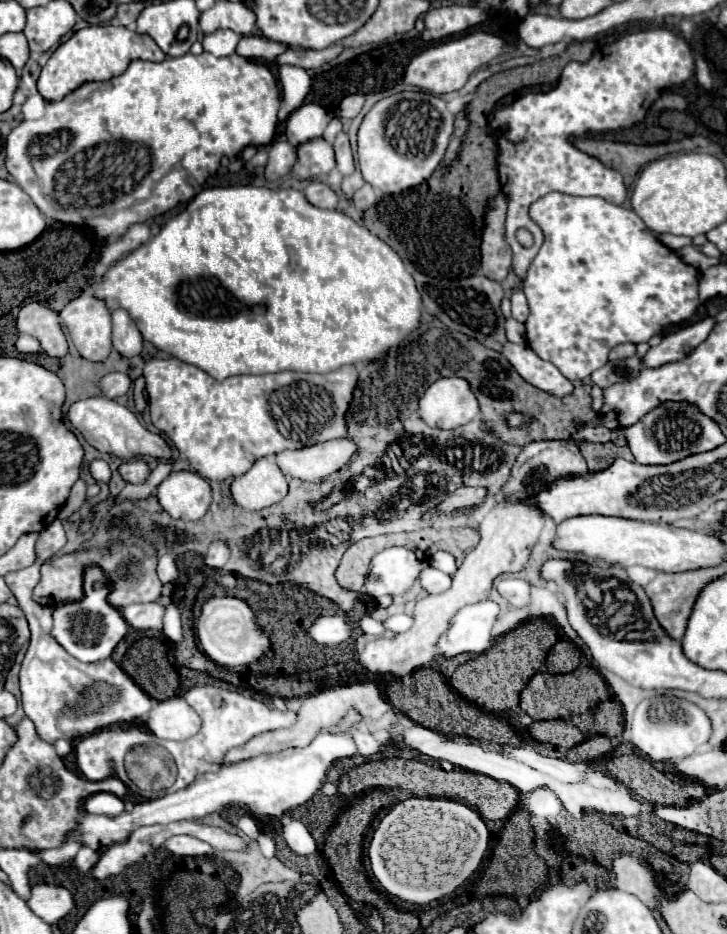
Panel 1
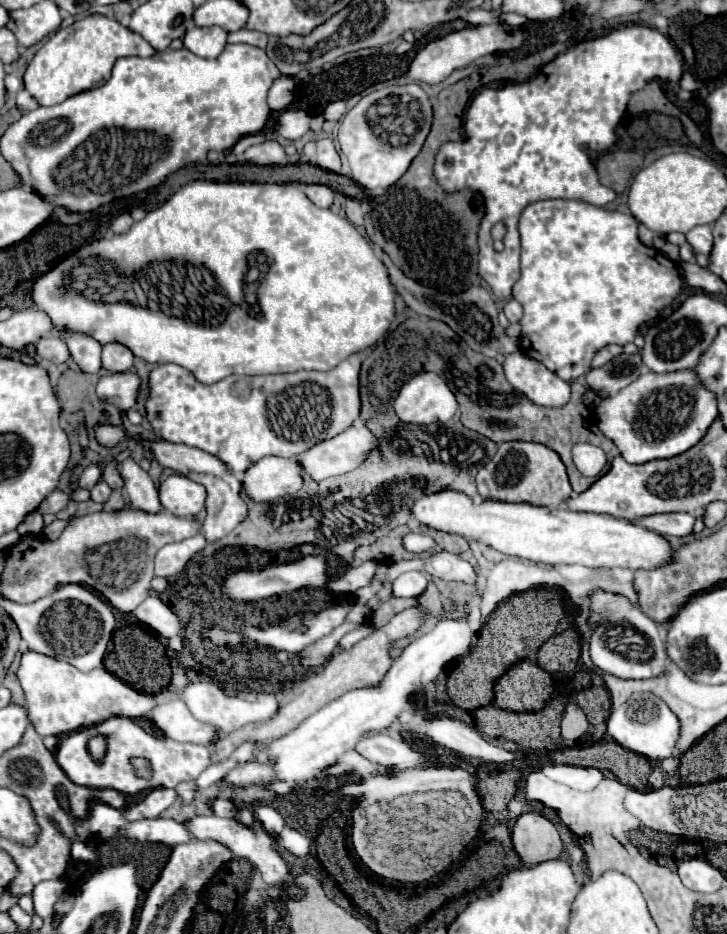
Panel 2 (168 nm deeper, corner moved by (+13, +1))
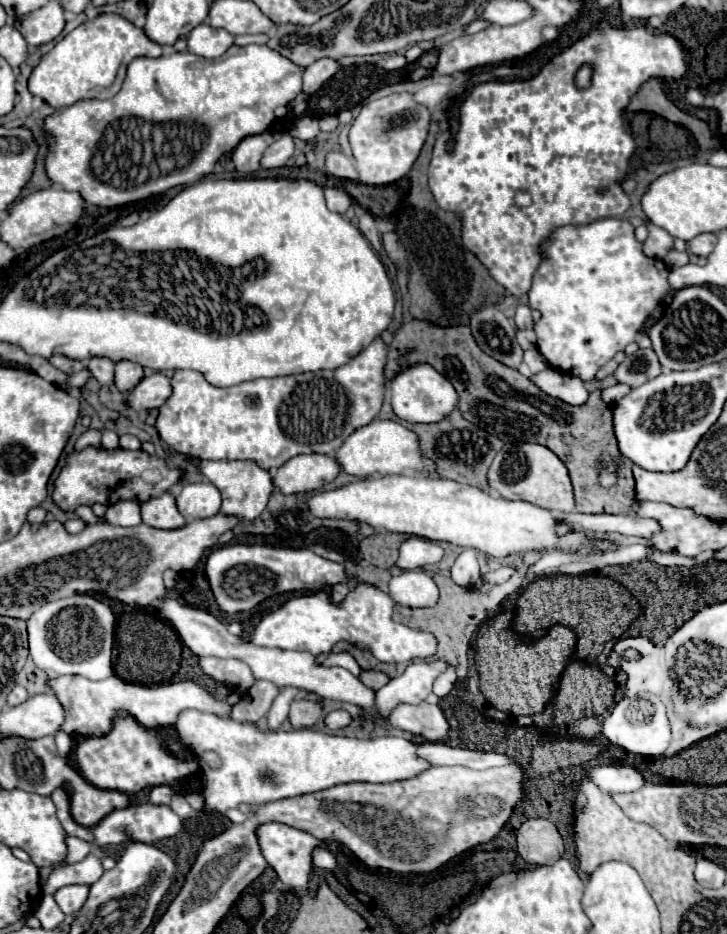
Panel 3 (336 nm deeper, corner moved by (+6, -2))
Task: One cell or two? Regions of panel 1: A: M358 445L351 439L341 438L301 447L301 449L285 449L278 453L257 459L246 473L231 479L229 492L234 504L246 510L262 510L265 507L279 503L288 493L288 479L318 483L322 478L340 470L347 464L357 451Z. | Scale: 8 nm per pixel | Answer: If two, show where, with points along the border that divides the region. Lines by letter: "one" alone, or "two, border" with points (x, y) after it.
A: two, border (270, 457), (278, 468), (288, 478)

